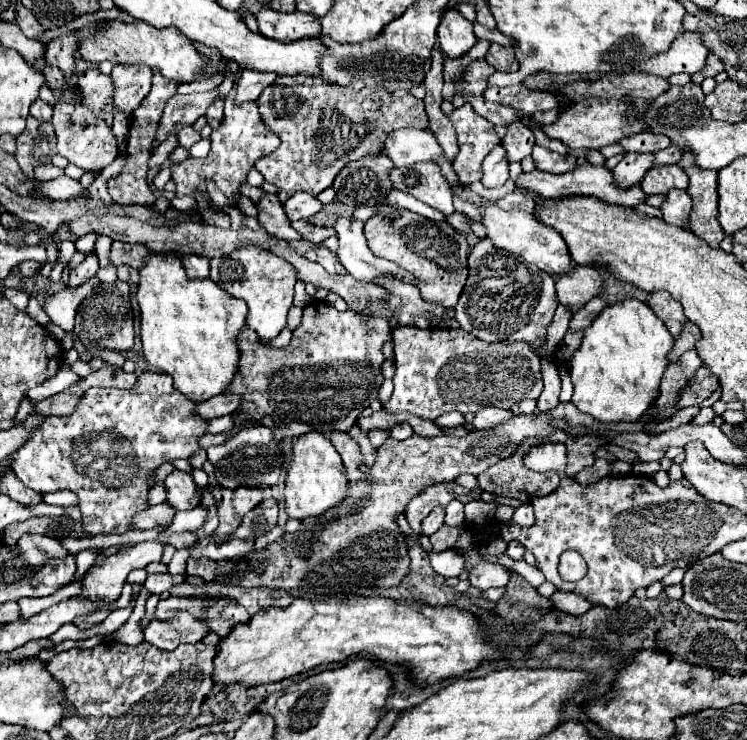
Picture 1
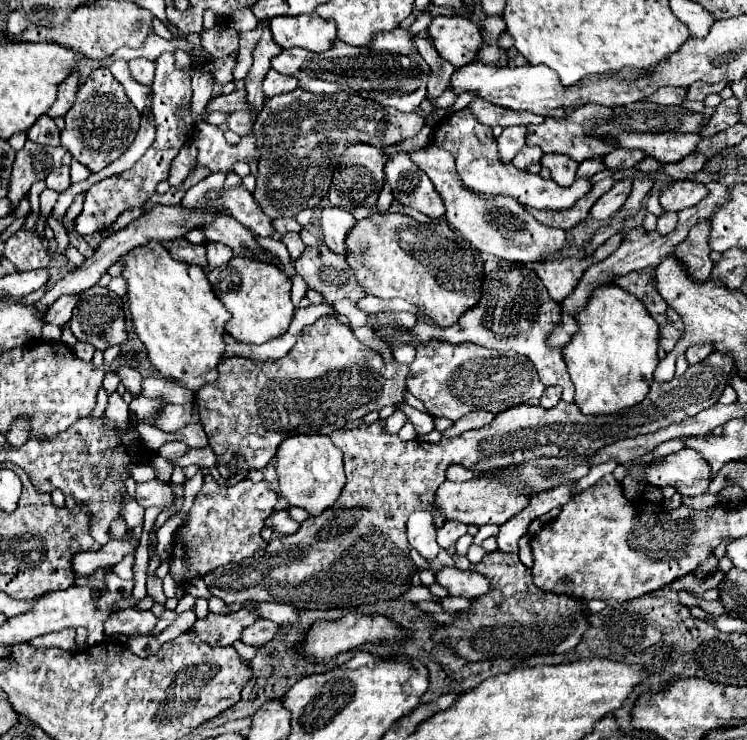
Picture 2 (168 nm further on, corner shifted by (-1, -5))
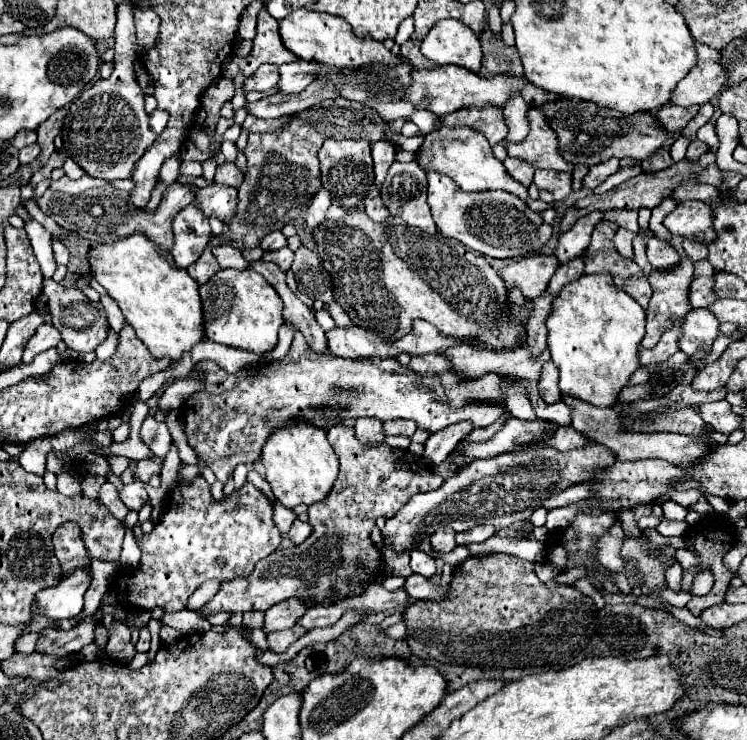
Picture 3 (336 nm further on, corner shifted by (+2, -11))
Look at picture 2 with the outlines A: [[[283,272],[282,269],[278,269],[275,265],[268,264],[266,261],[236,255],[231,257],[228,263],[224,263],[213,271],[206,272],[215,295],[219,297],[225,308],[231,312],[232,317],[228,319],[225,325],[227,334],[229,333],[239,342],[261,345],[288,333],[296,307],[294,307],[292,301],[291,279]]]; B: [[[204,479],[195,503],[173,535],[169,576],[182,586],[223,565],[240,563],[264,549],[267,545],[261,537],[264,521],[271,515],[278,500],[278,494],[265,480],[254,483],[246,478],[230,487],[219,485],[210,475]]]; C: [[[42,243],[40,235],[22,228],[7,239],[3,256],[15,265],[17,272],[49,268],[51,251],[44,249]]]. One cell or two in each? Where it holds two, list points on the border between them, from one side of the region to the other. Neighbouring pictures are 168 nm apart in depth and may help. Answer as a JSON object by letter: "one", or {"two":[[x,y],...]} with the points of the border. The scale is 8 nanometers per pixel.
{"A":"one","B":"one","C":"one"}

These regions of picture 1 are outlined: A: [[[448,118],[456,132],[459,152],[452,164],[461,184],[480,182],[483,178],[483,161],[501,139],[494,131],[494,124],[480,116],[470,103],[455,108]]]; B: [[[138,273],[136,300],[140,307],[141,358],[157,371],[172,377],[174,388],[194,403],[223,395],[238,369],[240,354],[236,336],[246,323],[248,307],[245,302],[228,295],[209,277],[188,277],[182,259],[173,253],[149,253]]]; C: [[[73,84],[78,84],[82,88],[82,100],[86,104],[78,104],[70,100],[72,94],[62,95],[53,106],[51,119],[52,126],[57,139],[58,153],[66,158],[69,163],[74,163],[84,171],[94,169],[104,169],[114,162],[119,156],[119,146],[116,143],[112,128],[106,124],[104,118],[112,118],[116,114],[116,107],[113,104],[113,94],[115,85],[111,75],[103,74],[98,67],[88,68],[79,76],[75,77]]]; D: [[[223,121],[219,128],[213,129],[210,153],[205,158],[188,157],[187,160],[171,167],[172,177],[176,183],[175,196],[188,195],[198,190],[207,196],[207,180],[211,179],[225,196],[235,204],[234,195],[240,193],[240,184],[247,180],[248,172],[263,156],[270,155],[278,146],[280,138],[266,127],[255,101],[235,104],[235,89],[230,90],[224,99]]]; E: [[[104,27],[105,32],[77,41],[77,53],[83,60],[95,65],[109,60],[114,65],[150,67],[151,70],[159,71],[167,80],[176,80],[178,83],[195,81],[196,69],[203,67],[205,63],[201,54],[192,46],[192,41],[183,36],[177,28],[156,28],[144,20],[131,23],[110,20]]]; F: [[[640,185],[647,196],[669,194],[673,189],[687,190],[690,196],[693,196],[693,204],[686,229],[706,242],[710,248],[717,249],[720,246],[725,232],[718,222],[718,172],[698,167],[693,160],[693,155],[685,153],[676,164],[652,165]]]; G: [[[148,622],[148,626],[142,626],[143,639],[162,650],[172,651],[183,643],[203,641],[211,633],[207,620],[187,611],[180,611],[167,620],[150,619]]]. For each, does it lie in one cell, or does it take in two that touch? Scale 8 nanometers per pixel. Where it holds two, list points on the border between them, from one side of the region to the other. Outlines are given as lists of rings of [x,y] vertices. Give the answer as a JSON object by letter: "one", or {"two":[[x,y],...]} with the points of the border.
{"A":"one","B":"one","C":"one","D":"one","E":"one","F":{"two":[[677,164],[688,176],[687,189]]},"G":"one"}

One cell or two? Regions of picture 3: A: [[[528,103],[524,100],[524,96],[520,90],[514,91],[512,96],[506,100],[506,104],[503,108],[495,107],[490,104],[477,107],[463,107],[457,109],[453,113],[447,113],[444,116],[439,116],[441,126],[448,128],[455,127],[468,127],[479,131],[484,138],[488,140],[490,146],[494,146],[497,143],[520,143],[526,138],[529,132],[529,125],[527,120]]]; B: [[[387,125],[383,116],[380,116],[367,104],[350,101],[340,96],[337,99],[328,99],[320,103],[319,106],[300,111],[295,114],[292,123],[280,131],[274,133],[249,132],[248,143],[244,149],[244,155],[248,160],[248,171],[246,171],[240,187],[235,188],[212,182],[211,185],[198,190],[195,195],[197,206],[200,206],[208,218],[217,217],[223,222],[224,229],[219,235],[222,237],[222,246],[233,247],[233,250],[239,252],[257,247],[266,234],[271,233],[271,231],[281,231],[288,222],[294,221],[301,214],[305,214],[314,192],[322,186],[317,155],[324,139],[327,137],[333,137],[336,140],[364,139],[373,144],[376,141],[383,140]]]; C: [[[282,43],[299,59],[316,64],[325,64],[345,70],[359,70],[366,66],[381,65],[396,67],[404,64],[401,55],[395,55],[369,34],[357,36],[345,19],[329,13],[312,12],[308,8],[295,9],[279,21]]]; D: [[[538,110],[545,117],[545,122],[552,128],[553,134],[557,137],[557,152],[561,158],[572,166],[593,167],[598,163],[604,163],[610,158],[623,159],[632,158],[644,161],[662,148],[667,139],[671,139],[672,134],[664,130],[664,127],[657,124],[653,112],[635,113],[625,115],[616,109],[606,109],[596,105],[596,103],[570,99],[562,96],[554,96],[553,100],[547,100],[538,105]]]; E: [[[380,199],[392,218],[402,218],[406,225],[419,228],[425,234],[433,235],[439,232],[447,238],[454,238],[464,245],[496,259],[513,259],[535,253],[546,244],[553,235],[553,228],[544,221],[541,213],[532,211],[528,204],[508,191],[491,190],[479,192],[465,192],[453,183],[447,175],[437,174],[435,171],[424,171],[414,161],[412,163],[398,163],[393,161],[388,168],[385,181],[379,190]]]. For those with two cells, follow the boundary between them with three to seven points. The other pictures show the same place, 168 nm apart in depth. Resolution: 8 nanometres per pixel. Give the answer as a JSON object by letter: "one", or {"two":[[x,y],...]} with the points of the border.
{"A":{"two":[[502,108],[503,120],[507,127],[505,141]]},"B":{"two":[[238,188],[235,213],[230,219],[223,222]]},"C":"one","D":"one","E":{"two":[[427,171],[426,202],[437,231]]}}

